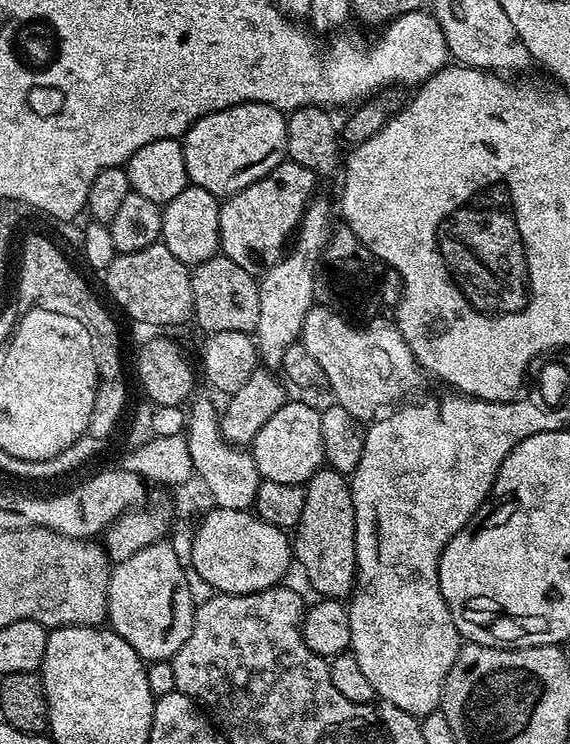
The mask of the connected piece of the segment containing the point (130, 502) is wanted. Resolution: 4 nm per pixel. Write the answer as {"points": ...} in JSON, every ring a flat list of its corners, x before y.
{"points":[[125,468,119,470,106,470,78,485,60,494,48,494,48,504,44,504,44,529,51,532,60,533,64,537,74,537,76,539,91,539,101,535,105,529,116,520,117,517,124,515,128,511,133,511,145,503,146,496,145,479,137,475,136,472,130,472]]}

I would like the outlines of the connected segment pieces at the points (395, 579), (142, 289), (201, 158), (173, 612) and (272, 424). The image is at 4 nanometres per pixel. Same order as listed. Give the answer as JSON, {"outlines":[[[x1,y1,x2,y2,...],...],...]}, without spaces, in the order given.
{"outlines":[[[456,399,460,400,444,400,441,404,435,404,432,400,424,400,421,404,404,402,392,410,397,410,397,412,389,411,387,414,373,419,367,425,364,434,366,446,362,450,362,462,358,462,355,472,350,477,352,497,354,498,354,518,356,519,356,582,350,603,347,605,350,634,352,635,350,651,354,658,358,658,358,666,362,666,362,670,366,673,366,679,370,682,370,686,374,686,377,697,383,703,398,706,398,710,406,710,417,718,439,709,446,674,450,674,450,666,454,666,462,647,461,634,454,626,452,611,446,606,446,598,442,598,442,590,438,582,438,566,442,558,442,550,452,541,454,534,458,534,464,529,468,519,475,516,477,510,488,499,502,462,508,457,510,450,514,450,514,446,518,446,518,442,522,438,522,428,519,428,522,408,519,403,516,403,513,408,495,408,494,406,488,408,488,400]],[[162,242,146,246,145,249,135,250,134,253,119,253,110,262,110,266,103,269,104,284,112,295,112,300,132,320,140,324,153,324,156,328,172,328,175,324,189,323,193,319,191,278,189,265,178,262,174,254]],[[262,102,239,104,206,114,182,137,189,181,195,187,210,190,218,198,241,192,286,159,287,125,285,113]],[[168,540,152,543,126,560,119,561,108,581,108,624,113,632,128,642,145,663,171,660,193,632,196,601,191,581,187,580,182,562]],[[285,402,282,410,278,410,278,414,274,414,274,418,270,418,270,422,258,430,250,451,263,479,301,486,307,484,308,479,324,464,320,412,308,404]]]}

